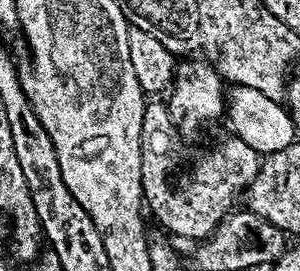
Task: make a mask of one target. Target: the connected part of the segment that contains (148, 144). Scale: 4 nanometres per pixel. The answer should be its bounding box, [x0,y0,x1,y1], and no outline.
[141,98,262,242]

